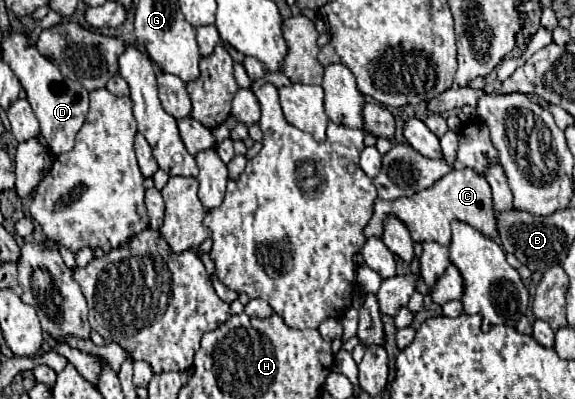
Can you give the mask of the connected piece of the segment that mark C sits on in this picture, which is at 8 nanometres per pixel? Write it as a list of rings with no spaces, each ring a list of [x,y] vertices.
[[[452,169],[448,175],[444,175],[440,181],[436,181],[430,189],[424,189],[412,197],[402,197],[398,201],[382,201],[376,199],[374,205],[374,215],[368,223],[368,227],[364,229],[366,237],[380,237],[382,235],[382,223],[386,215],[396,215],[398,219],[402,219],[406,223],[406,227],[412,233],[412,239],[418,243],[424,241],[438,241],[442,245],[450,243],[450,223],[454,219],[464,221],[468,225],[472,225],[474,229],[478,229],[484,237],[498,237],[498,229],[496,229],[496,217],[492,211],[492,193],[490,193],[490,185],[484,177],[478,177],[472,169],[462,169],[456,171]]]

